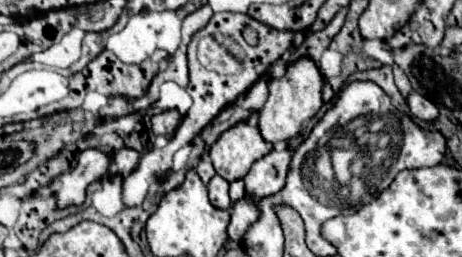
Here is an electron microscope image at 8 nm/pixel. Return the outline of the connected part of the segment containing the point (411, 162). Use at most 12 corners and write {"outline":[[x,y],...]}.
{"outline":[[402,118],[402,148],[380,190],[400,170],[438,166],[446,138]]}

